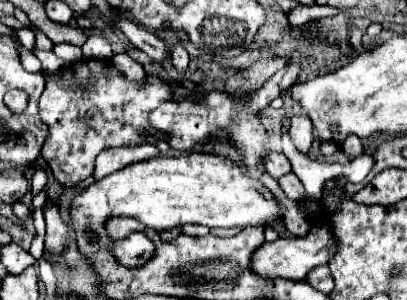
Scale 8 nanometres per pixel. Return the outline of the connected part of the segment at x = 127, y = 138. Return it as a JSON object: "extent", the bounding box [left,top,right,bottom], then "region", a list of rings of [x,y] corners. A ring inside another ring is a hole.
{"extent":[40,60,172,188],"region":[[[80,60],[66,68],[60,68],[58,72],[48,74],[46,88],[40,96],[40,118],[50,128],[50,136],[42,148],[42,156],[46,164],[50,166],[56,182],[62,188],[74,188],[86,178],[94,174],[94,160],[96,156],[106,148],[118,148],[118,146],[140,146],[144,144],[142,134],[150,134],[156,140],[166,140],[166,134],[158,134],[150,126],[150,110],[158,106],[158,102],[172,102],[172,86],[162,80],[156,74],[148,74],[146,82],[142,86],[130,84],[110,60]]]}

